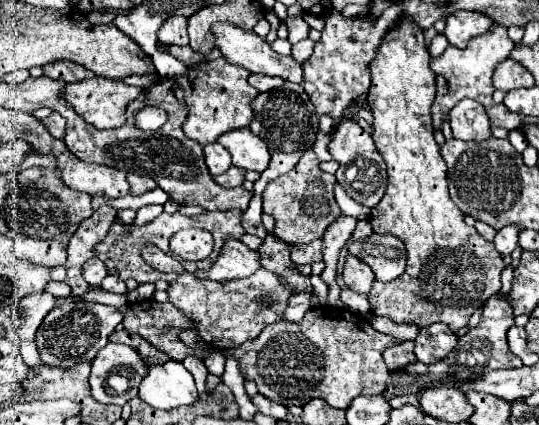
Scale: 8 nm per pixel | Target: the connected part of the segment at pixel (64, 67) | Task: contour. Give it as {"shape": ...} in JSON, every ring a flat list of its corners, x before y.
{"shape":[[57,60,57,62,49,62,43,66,43,74,49,78,57,78,63,82,77,82,77,80,85,80,91,78,93,74,83,68,81,64,75,64,71,60]]}

